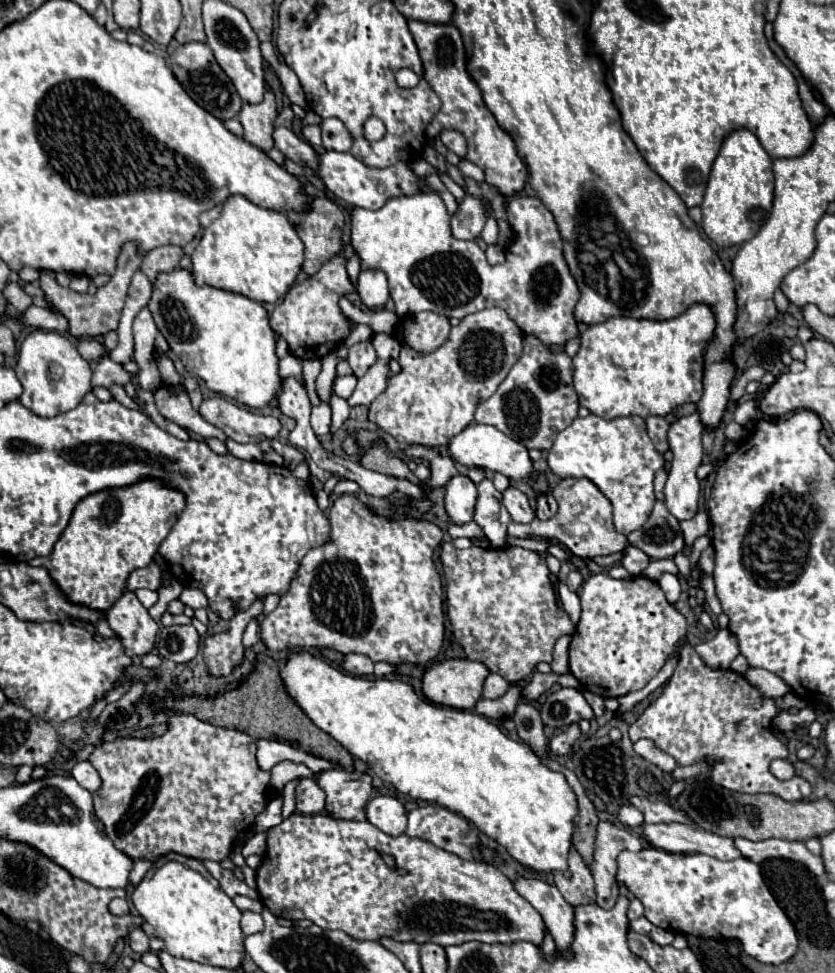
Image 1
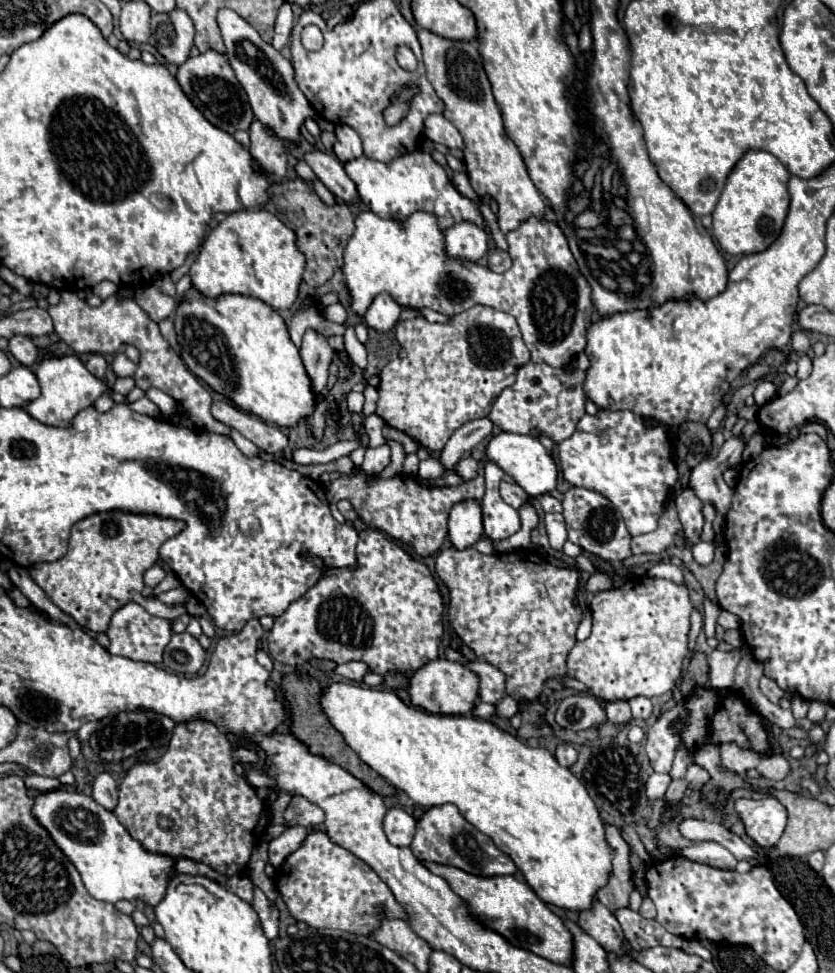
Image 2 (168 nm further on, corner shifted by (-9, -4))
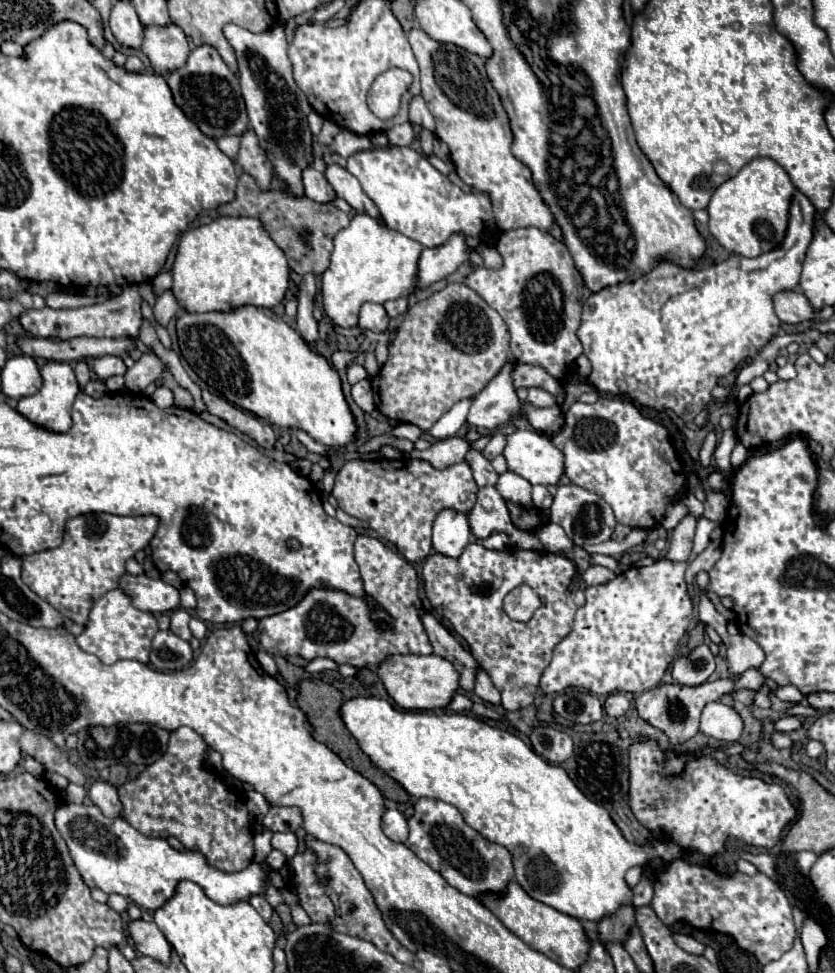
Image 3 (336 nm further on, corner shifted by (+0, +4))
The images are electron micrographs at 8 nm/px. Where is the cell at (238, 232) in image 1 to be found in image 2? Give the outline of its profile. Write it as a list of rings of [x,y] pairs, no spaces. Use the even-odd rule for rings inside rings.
[[[241,209],[241,211],[229,213],[227,219],[223,219],[207,235],[189,273],[195,289],[201,291],[203,295],[217,297],[221,293],[241,293],[241,295],[261,299],[263,303],[279,311],[279,309],[289,309],[295,303],[299,285],[303,281],[301,279],[303,269],[305,269],[305,255],[297,245],[297,235],[281,219],[277,219],[277,215],[269,213],[267,209]]]

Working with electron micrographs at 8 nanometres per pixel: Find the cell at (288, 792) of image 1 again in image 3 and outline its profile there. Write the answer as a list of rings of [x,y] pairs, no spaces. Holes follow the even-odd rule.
[[[274,833],[272,835],[272,847],[282,851],[286,855],[286,867],[284,867],[284,881],[288,883],[288,877],[290,877],[290,859],[296,855],[296,849],[298,849],[298,839],[294,833]]]

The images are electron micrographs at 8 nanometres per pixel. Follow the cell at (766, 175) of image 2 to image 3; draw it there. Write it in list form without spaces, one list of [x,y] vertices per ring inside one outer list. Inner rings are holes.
[[[760,157],[740,169],[740,173],[722,183],[708,205],[710,233],[730,253],[742,257],[758,257],[782,245],[788,229],[790,203],[796,189],[788,173],[772,159]]]

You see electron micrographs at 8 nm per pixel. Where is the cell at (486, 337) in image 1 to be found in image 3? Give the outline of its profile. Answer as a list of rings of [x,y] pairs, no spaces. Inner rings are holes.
[[[448,283],[424,301],[410,307],[398,327],[396,339],[388,347],[388,361],[376,375],[378,383],[378,409],[392,421],[412,423],[420,429],[430,429],[446,411],[460,399],[476,397],[486,383],[508,361],[508,327],[504,319],[468,285]]]

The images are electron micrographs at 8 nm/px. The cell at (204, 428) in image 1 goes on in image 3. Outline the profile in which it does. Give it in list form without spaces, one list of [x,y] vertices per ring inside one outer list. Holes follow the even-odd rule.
[[[48,361],[46,365],[42,365],[40,369],[42,377],[44,377],[44,385],[42,389],[36,393],[36,395],[30,395],[30,397],[22,397],[18,403],[16,403],[16,411],[20,415],[24,415],[30,423],[38,425],[38,427],[44,427],[48,431],[54,431],[54,433],[66,433],[70,427],[72,427],[72,419],[70,419],[70,411],[72,411],[72,403],[74,403],[74,397],[78,395],[80,387],[76,383],[76,377],[74,377],[74,371],[68,363],[60,363],[60,361]]]

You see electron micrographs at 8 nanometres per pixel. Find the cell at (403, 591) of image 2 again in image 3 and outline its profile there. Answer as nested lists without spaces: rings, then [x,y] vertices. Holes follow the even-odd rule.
[[[358,535],[356,563],[360,563],[360,575],[366,593],[370,593],[376,603],[388,611],[394,619],[390,631],[380,631],[370,619],[370,609],[364,599],[352,597],[344,591],[332,589],[312,589],[300,605],[258,621],[258,641],[270,655],[300,655],[306,661],[316,657],[328,657],[336,663],[346,663],[356,669],[376,667],[386,655],[412,653],[430,655],[432,645],[420,623],[422,603],[418,599],[418,575],[414,567],[394,553],[390,547],[380,543],[376,537]]]

